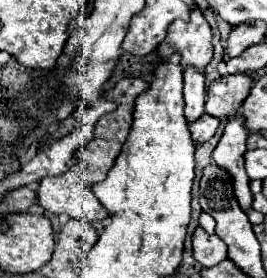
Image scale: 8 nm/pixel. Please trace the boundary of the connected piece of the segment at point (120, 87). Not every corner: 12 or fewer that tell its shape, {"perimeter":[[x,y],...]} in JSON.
{"perimeter":[[123,78],[67,172],[39,180],[37,204],[87,224],[107,218],[91,186],[111,170],[149,84]]}

